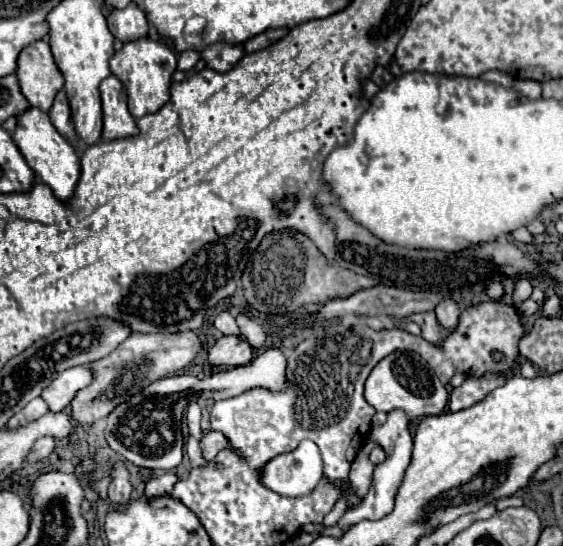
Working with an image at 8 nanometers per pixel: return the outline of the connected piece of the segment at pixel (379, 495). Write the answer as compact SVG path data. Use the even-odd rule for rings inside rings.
M392 410L388 414L386 424L374 426L370 430L370 438L374 438L386 450L386 460L376 466L374 482L372 482L372 488L370 488L368 496L364 496L362 502L356 508L350 508L350 510L344 512L344 516L338 522L340 528L346 530L352 524L362 522L362 520L380 520L380 518L384 518L384 516L388 516L392 512L396 490L400 488L400 482L402 482L402 478L406 474L406 468L408 468L408 462L410 462L410 456L412 456L412 434L410 434L410 430L406 426L408 426L408 416L402 410Z

